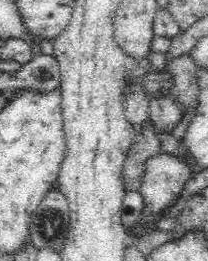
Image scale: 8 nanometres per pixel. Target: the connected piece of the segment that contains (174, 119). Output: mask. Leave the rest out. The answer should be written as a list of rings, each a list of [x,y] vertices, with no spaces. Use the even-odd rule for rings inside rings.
[[[170,96],[151,98],[147,113],[156,135],[172,133],[174,127],[180,123],[182,118],[180,104],[174,102],[174,99]]]

